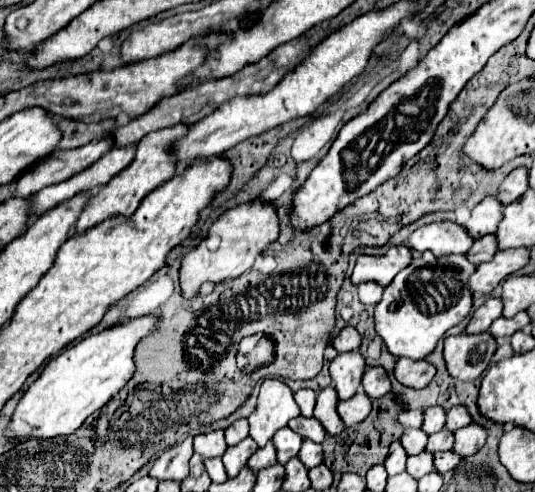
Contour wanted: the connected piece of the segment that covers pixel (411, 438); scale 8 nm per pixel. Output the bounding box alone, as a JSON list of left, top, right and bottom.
[400,428,428,456]

